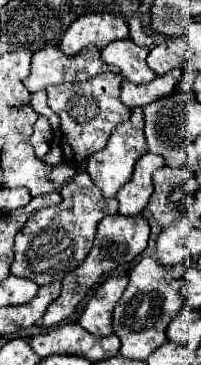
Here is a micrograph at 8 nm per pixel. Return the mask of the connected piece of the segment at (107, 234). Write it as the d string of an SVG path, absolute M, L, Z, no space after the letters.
M111 215L105 217L99 225L97 225L97 235L95 235L95 243L91 253L87 255L87 259L73 271L69 271L63 281L61 281L61 295L57 301L53 301L53 305L49 305L47 313L41 319L43 327L53 327L59 325L61 321L65 321L75 307L85 299L85 295L89 293L89 287L95 285L97 277L103 273L113 271L115 267L133 261L145 247L147 247L147 239L149 239L149 223L145 217L141 215L133 215L133 217L125 217L125 215Z

